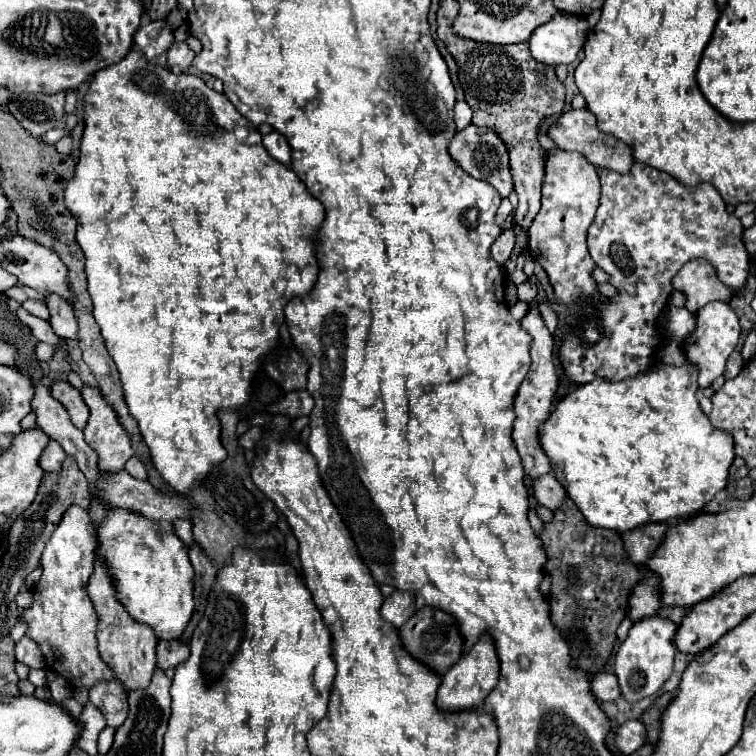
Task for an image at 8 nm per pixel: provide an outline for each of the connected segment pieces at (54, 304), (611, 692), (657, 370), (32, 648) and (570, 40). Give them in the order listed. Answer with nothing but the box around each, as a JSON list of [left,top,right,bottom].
[[46,294,78,340],[592,672,622,700],[540,362,734,532],[16,636,44,668],[530,12,588,66]]

